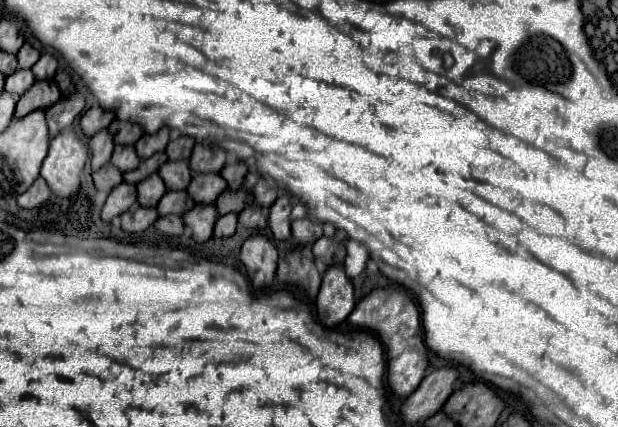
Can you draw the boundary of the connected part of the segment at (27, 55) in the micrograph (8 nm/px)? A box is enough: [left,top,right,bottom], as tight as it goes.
[16,42,40,68]

